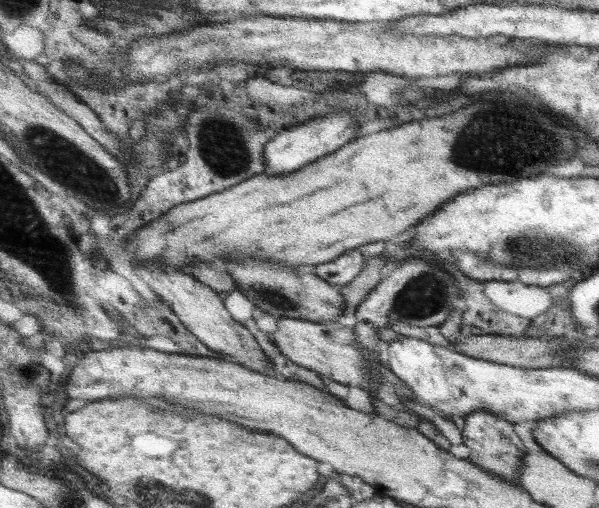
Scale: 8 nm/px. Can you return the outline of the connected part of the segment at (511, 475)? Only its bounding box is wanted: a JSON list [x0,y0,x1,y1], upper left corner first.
[463,411,527,485]

